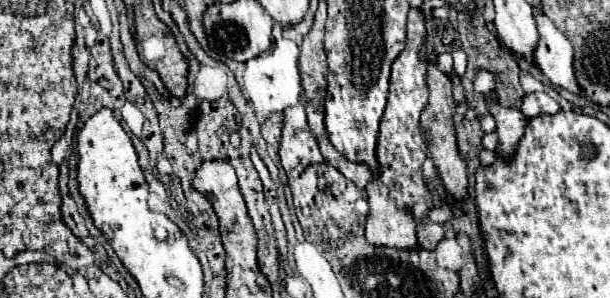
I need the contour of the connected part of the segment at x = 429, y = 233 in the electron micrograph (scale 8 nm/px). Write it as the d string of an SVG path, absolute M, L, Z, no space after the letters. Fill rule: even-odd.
M421 223L417 227L416 236L421 248L425 250L435 250L435 246L439 244L439 240L444 238L445 231L442 225L438 223Z

